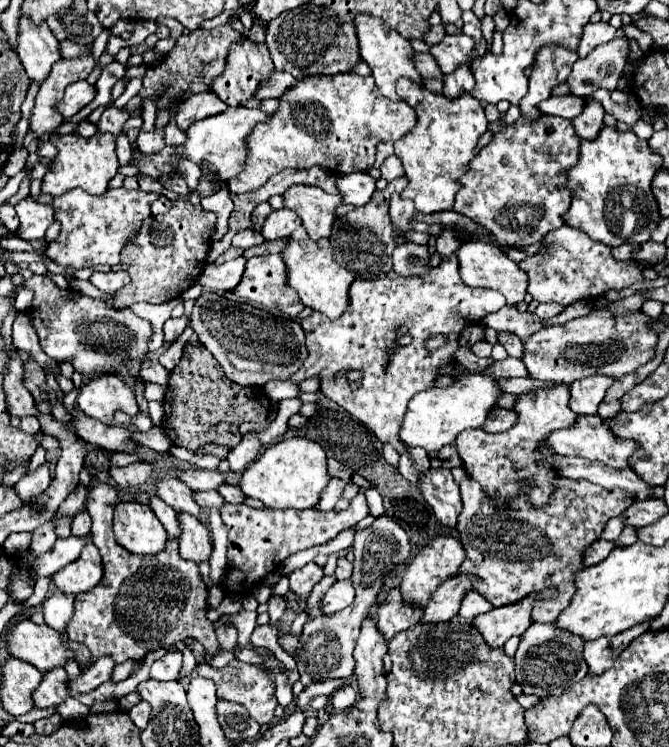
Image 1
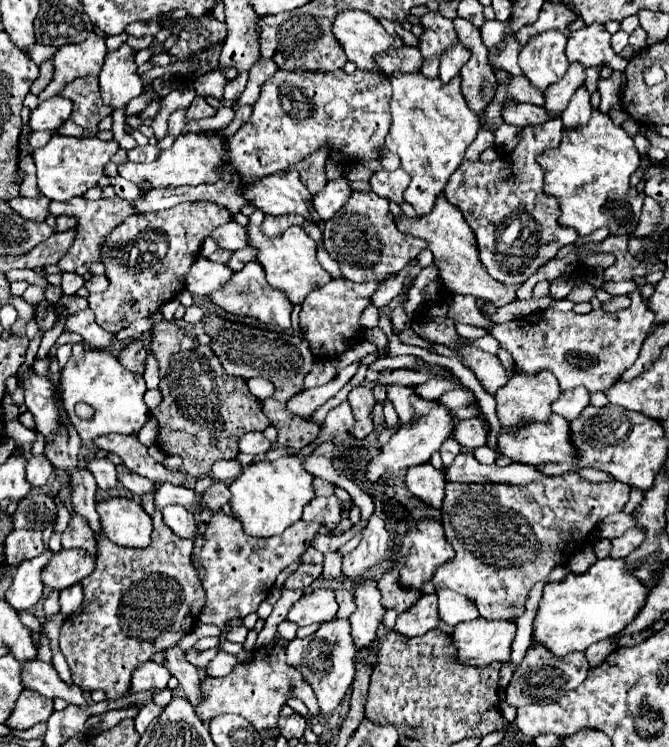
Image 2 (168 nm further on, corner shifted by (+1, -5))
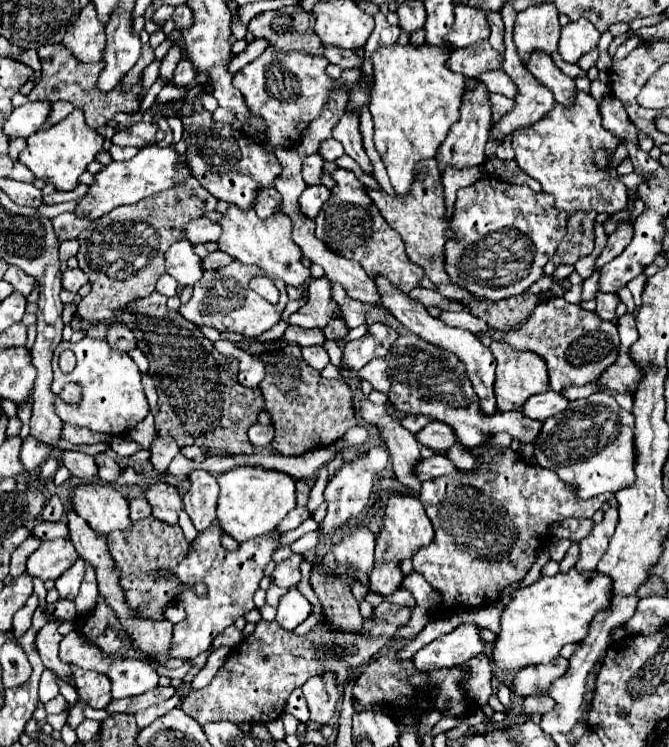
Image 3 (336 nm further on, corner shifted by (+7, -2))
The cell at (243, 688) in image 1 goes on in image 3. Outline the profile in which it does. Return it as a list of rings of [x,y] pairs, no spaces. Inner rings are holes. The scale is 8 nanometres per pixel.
[[[384,601],[382,605],[374,607],[374,615],[372,619],[366,621],[364,629],[360,631],[360,635],[344,635],[344,633],[332,633],[324,623],[318,623],[310,633],[306,635],[294,635],[292,631],[282,629],[278,623],[268,623],[268,621],[258,621],[256,623],[256,631],[248,637],[244,637],[230,653],[230,657],[226,659],[226,663],[218,669],[216,677],[212,679],[212,683],[204,689],[190,689],[186,691],[184,699],[182,699],[182,711],[190,717],[194,717],[200,725],[206,725],[210,721],[220,721],[220,719],[228,719],[232,723],[268,723],[278,719],[284,713],[284,703],[288,699],[288,695],[296,689],[302,687],[310,677],[320,675],[324,671],[334,671],[338,681],[346,681],[348,677],[352,677],[354,669],[368,663],[370,659],[374,659],[374,655],[388,647],[392,637],[396,635],[396,631],[400,627],[404,627],[412,617],[412,609],[410,607],[400,607],[394,605],[390,601]]]

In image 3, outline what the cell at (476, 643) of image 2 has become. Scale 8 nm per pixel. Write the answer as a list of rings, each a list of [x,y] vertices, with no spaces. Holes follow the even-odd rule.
[[[474,623],[460,625],[454,631],[424,645],[412,659],[416,669],[434,671],[440,667],[454,667],[484,653],[488,643],[480,637],[480,627]]]

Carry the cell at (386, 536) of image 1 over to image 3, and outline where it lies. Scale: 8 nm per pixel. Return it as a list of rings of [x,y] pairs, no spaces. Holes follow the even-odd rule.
[[[330,671],[316,675],[302,687],[302,691],[304,691],[304,697],[308,701],[310,719],[318,725],[330,723],[330,719],[334,717],[338,699],[340,699],[336,675]]]

